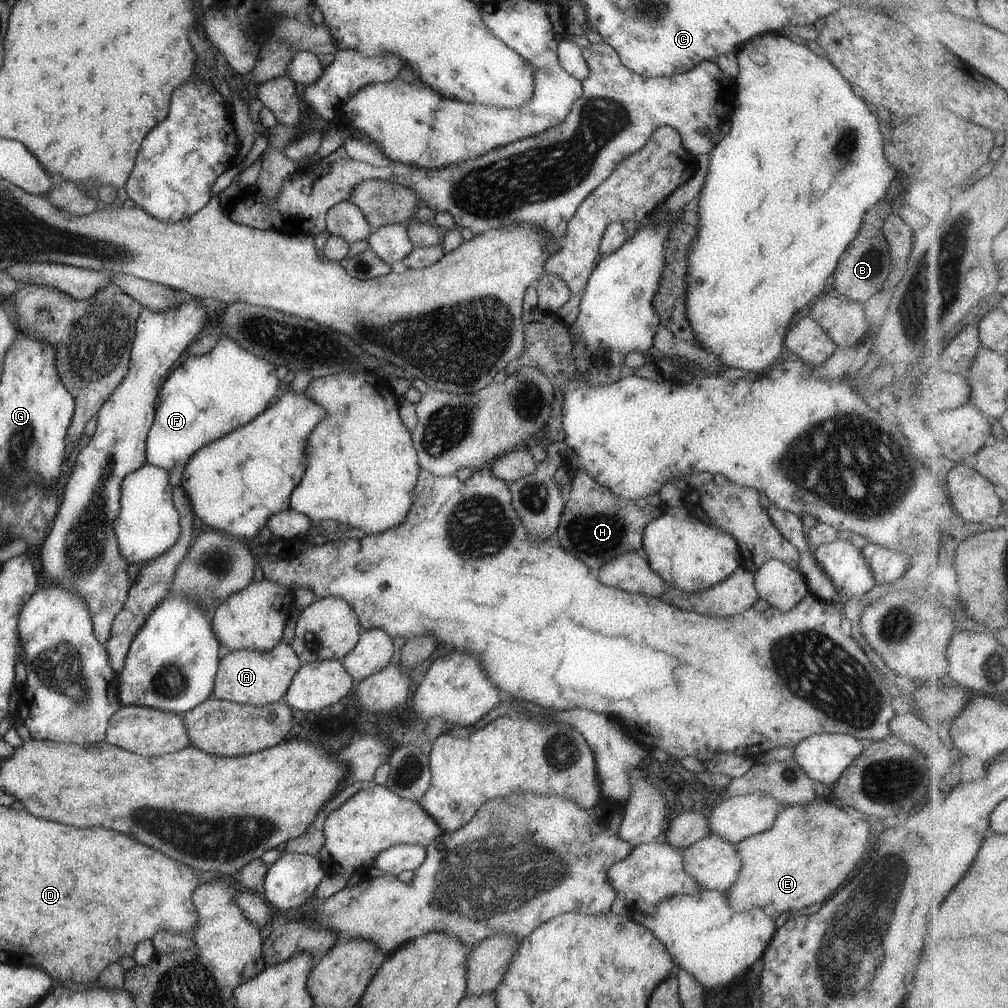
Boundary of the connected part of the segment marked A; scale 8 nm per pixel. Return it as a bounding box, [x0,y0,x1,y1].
[209,642,301,706]

